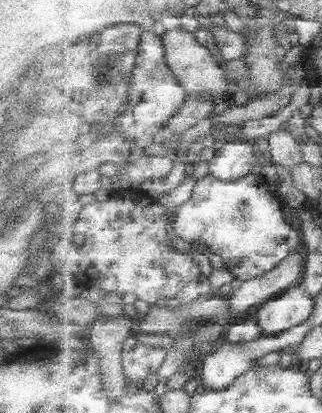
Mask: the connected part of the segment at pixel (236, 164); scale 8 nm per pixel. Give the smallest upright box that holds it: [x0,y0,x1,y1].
[208,139,260,181]

